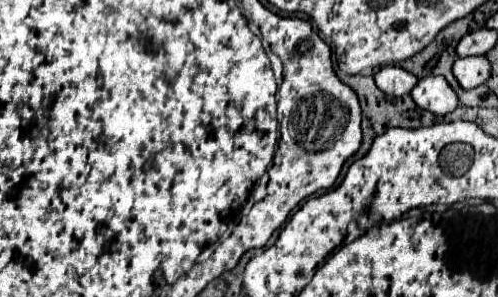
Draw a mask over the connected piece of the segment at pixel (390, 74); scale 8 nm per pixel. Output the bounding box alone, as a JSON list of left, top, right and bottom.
[375,67,417,97]

